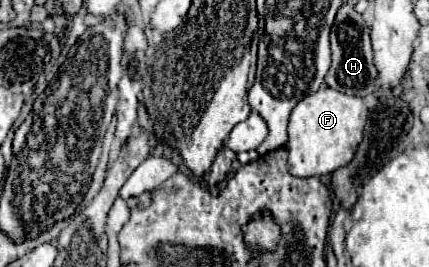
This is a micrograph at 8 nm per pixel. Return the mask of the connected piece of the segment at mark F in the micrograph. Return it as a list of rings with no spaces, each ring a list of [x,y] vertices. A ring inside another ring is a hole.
[[[330,87],[304,97],[290,115],[288,123],[288,167],[294,177],[322,177],[348,165],[362,141],[362,131],[368,119],[368,107],[360,97],[348,97]]]

